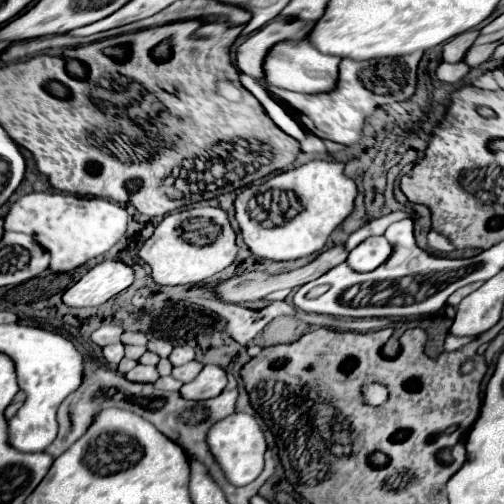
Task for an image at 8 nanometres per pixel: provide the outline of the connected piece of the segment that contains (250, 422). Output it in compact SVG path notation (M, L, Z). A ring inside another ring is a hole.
M236 412L234 416L228 416L226 420L220 420L208 432L208 444L210 444L212 454L220 462L226 478L234 486L246 486L246 484L254 482L262 474L262 470L264 470L264 454L268 450L268 444L266 444L266 436L264 436L264 432L262 432L262 428L260 428L260 424L256 422L254 416Z

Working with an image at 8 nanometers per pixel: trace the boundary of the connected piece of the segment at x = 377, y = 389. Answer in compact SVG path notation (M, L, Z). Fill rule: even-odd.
M368 384L368 386L364 386L364 400L366 400L366 404L378 406L378 404L382 404L386 400L386 396L388 396L388 392L380 384Z

